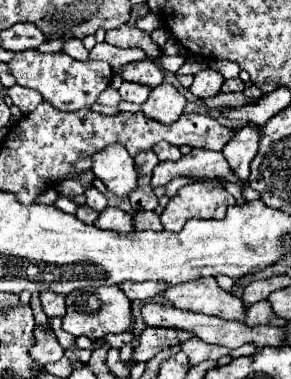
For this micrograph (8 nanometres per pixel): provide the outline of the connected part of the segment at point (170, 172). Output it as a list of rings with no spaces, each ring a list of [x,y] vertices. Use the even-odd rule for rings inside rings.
[[[193,149],[189,155],[183,155],[179,161],[161,161],[155,167],[151,177],[153,189],[167,185],[175,177],[193,177],[193,179],[215,179],[219,183],[237,183],[235,173],[229,169],[223,153]]]

